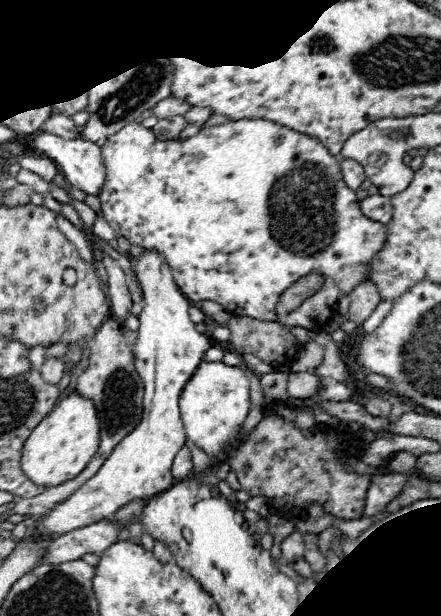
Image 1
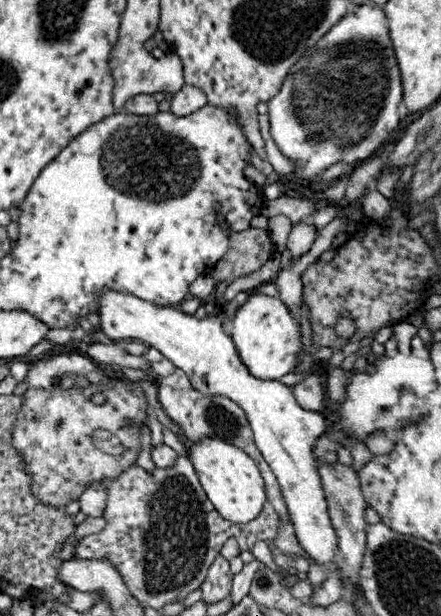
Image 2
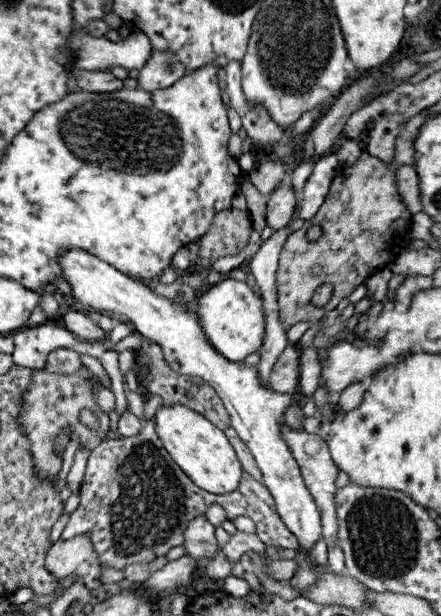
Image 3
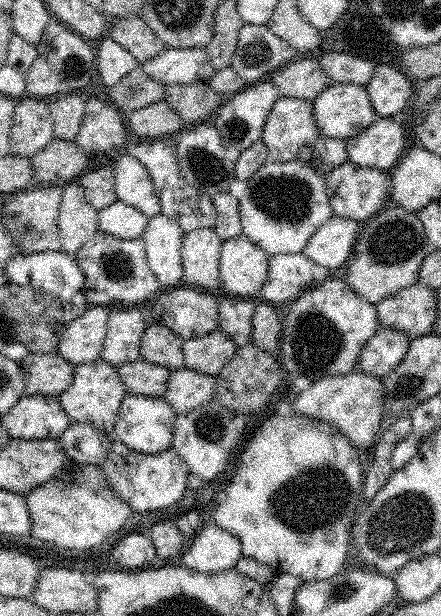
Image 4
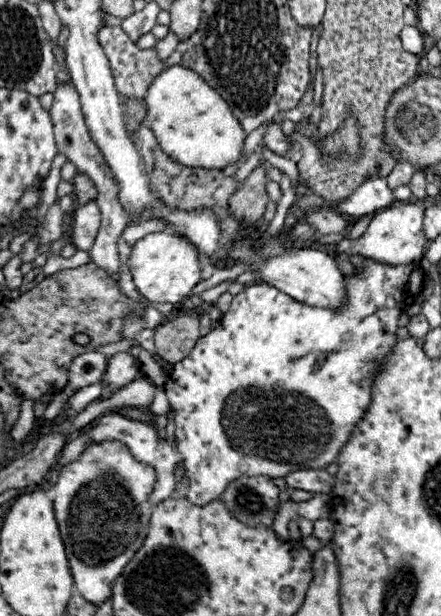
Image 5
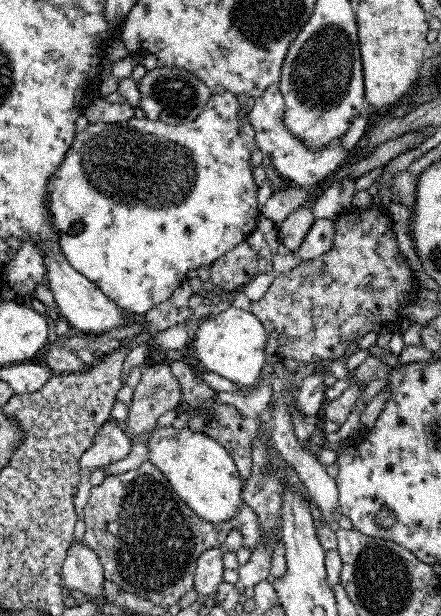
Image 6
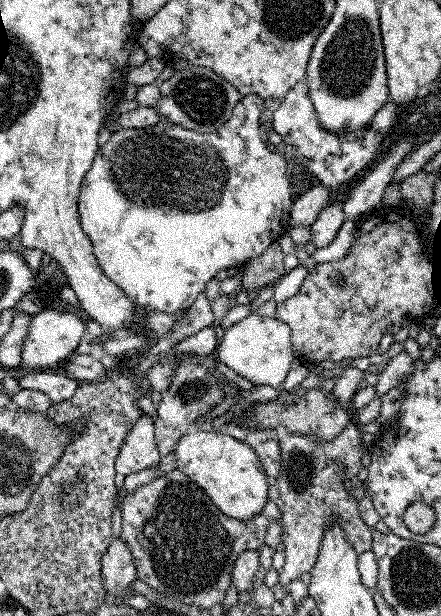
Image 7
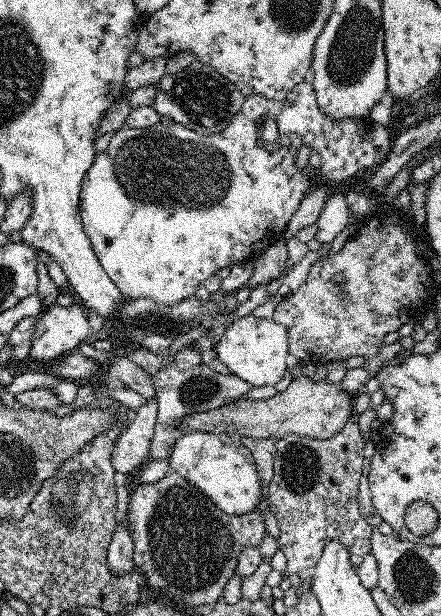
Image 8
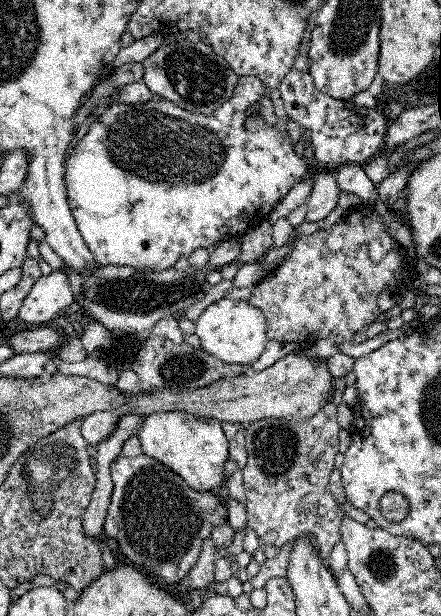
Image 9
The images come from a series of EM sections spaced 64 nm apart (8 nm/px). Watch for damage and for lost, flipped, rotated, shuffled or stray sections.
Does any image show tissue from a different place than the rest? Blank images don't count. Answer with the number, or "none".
4

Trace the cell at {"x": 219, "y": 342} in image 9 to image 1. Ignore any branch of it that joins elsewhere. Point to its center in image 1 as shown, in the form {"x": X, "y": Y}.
{"x": 214, "y": 403}

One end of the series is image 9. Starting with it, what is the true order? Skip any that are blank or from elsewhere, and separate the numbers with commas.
9, 8, 7, 6, 5, 3, 2, 1

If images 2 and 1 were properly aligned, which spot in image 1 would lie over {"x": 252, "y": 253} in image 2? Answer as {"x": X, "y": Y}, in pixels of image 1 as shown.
{"x": 273, "y": 347}

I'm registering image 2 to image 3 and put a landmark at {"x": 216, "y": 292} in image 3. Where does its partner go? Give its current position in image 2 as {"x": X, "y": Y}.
{"x": 240, "y": 311}

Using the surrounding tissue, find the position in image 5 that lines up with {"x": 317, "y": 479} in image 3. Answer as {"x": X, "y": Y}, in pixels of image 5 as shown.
{"x": 68, "y": 104}

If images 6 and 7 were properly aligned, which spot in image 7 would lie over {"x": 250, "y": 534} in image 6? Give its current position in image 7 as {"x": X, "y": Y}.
{"x": 285, "y": 537}

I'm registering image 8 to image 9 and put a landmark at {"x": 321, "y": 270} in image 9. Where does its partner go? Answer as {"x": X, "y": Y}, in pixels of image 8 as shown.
{"x": 338, "y": 285}

